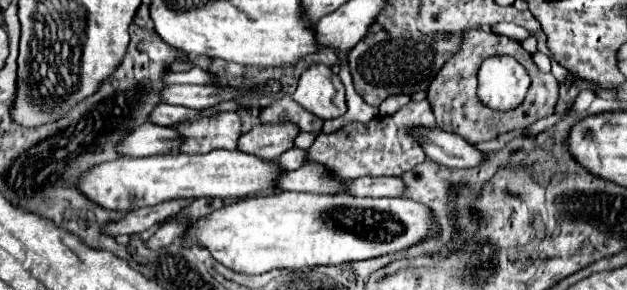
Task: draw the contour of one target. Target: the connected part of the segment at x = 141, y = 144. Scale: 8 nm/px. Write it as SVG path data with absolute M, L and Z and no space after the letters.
M152 123L138 125L116 143L116 151L126 157L146 157L158 153L172 153L178 149L178 133L172 127Z

